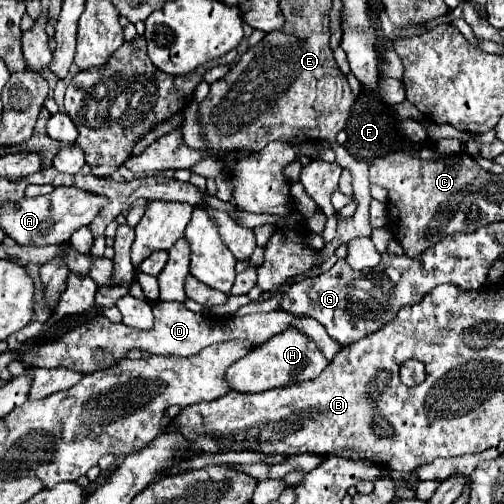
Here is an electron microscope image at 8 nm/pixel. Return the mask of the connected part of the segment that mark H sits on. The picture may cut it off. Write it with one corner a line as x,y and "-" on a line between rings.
289,328
281,334
277,334
275,338
271,338
269,342
265,342
263,346
253,348
237,364
229,366
229,370
225,374
225,380
229,382
231,390
241,392
241,394
265,392
265,390
271,390
271,388
293,386
293,384
299,384
299,382
305,382
305,380
313,380
325,370
327,364
329,364
329,360
321,354
321,350
317,350
313,340
303,336
299,330

